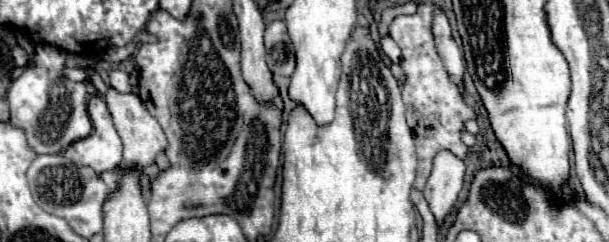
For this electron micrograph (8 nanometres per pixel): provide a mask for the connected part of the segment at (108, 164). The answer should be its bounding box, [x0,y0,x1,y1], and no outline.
[65,97,123,173]

